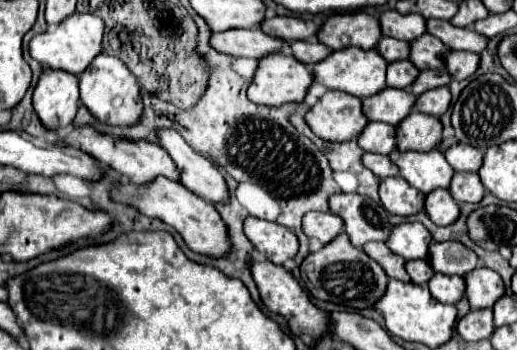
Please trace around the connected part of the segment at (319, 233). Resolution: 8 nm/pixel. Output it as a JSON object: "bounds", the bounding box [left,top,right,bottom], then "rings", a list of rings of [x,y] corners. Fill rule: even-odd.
{"bounds":[302,212,344,244],"rings":[[[306,212],[302,218],[304,234],[308,238],[316,238],[322,244],[332,240],[342,230],[342,226],[344,222],[340,220],[340,216],[332,212]]]}

